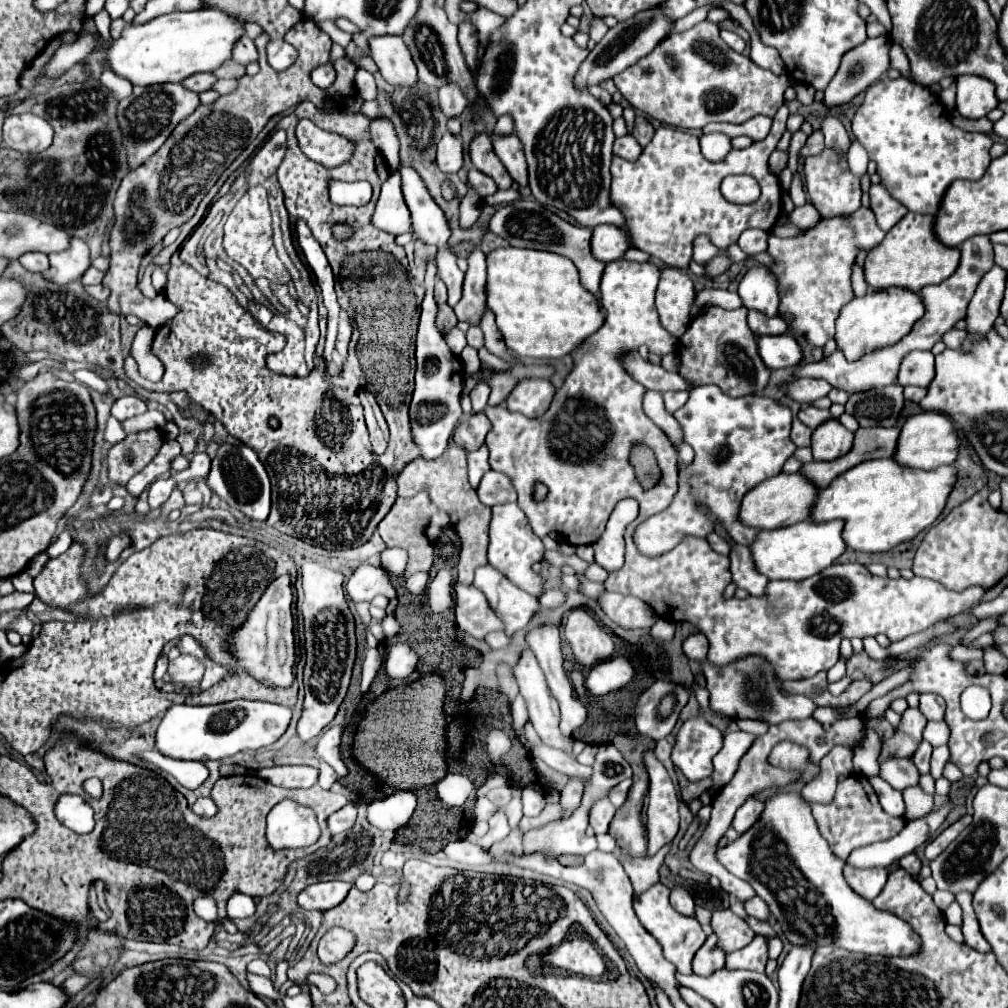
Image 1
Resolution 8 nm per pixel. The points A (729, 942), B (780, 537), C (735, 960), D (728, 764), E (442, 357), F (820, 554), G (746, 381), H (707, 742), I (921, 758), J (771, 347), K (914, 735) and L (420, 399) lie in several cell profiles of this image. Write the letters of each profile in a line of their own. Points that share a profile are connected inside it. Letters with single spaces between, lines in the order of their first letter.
A
B F
C
D
E L
G
H
I
J
K

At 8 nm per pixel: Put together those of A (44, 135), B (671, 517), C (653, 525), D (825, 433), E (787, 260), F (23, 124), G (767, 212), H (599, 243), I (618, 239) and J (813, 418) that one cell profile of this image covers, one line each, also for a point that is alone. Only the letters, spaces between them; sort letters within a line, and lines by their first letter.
A F
B C
D
E
G
H I
J

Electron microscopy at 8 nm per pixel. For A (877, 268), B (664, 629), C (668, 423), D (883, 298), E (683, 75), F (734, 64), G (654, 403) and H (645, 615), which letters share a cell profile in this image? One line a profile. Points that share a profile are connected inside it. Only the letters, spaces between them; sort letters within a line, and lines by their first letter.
A
B
C G
D
E F
H

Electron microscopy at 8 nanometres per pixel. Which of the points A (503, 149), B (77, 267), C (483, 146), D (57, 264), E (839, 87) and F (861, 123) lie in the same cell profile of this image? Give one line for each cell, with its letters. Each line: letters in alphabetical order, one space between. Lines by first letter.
A
B D
C
E
F

